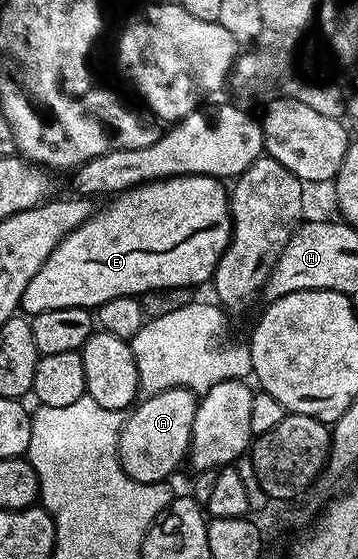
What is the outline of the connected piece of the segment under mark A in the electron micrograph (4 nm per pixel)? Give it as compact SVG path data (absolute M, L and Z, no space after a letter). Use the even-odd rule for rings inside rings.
M171 387L159 391L156 395L141 398L131 408L130 414L125 418L124 428L120 431L119 450L120 464L128 476L139 483L163 483L171 480L170 477L179 469L180 462L185 462L188 446L192 444L192 426L197 402L197 396L187 387Z

